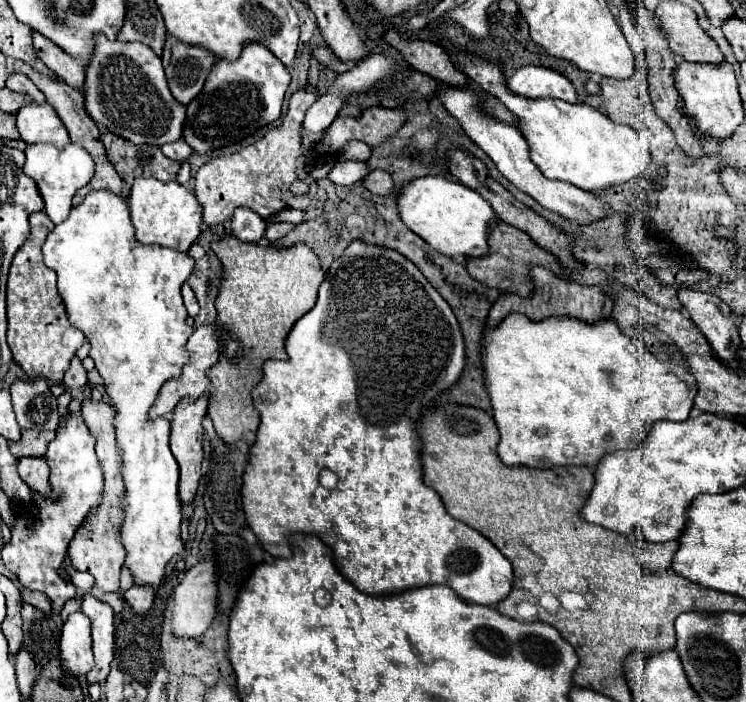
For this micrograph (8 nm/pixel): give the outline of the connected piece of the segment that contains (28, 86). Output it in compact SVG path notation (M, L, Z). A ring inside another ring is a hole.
M13 73L13 75L9 75L7 81L5 81L5 85L7 85L9 89L17 91L17 93L27 93L27 95L29 95L31 99L35 99L37 103L43 101L43 93L39 93L37 87L33 85L33 81L31 81L29 77L21 75L21 73Z

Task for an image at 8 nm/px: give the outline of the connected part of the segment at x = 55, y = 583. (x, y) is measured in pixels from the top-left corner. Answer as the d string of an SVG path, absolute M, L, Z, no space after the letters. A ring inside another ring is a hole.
M73 399L69 403L69 413L61 417L57 435L49 443L45 459L51 467L49 481L53 487L53 499L41 499L41 495L31 491L33 507L27 505L13 509L19 511L19 517L15 515L15 523L11 525L11 541L1 547L1 559L23 587L45 593L51 599L53 613L59 613L69 599L77 597L77 589L73 583L63 581L57 571L67 555L69 541L83 525L91 509L101 503L103 491L103 475L95 455L95 437L81 417L79 399ZM31 511L37 515L31 515Z

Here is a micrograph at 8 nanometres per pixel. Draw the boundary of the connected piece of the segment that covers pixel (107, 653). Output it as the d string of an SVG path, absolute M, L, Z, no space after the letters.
M93 591L83 595L81 611L91 619L91 635L93 635L93 653L95 653L95 667L89 671L89 683L101 683L109 675L109 665L113 661L113 619L115 613L111 605L99 601Z

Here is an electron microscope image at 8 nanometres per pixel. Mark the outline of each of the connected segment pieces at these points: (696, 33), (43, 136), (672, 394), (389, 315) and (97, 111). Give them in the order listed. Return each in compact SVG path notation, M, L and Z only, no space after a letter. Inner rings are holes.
M663 1L655 9L655 17L667 31L667 41L673 53L681 55L685 61L695 63L723 63L717 43L699 27L697 15L691 7L681 3Z
M31 103L17 113L17 131L25 143L49 143L57 149L69 145L69 133L49 103Z
M509 315L505 317L505 323L501 323L501 327L495 327L493 331L489 331L489 335L485 335L483 331L483 337L481 337L481 363L483 363L483 379L485 379L485 389L487 389L487 395L489 395L489 401L491 401L491 407L493 407L493 419L499 427L499 445L497 445L497 455L499 459L513 467L513 465L527 465L527 467L537 467L537 469L551 469L551 467L557 467L557 465L597 465L599 459L607 453L613 453L613 451L619 451L619 449L633 449L633 447L639 447L641 443L647 441L649 437L649 431L653 427L655 421L661 421L661 419L667 419L667 421L685 421L689 417L689 411L693 407L693 399L697 395L697 383L695 383L695 377L689 373L689 367L687 365L679 365L679 363L673 363L673 361L659 361L645 345L641 339L631 339L627 337L625 333L621 333L617 321L613 319L603 319L601 323L581 323L579 319L543 319L541 323L533 323L531 319L525 319L525 315Z
M353 241L349 247L343 251L339 259L333 261L329 267L325 281L319 287L319 297L315 307L305 313L289 331L285 339L285 351L289 355L287 361L265 361L263 363L263 379L253 391L253 405L263 417L263 423L259 425L257 439L249 447L249 459L245 465L245 475L243 475L243 487L241 487L241 497L243 497L243 511L247 525L259 537L259 543L263 549L273 555L273 557L289 557L289 541L287 537L291 533L313 533L317 535L327 547L333 549L333 561L341 575L345 575L351 583L355 583L357 589L371 593L371 595L385 595L385 593L395 593L395 591L405 591L413 587L423 587L423 585L449 585L459 597L471 603L479 605L495 605L501 599L505 599L511 591L513 585L513 567L511 563L503 557L503 553L481 533L475 529L467 527L463 521L453 519L439 495L429 489L423 483L421 475L421 461L419 461L419 435L415 429L415 423L419 419L421 409L427 409L435 405L437 397L441 395L443 389L449 389L453 383L457 383L463 367L465 367L465 345L463 337L459 331L459 323L447 305L447 301L437 293L437 289L425 279L425 275L409 261L405 259L399 251L393 251L389 247L375 247L365 241ZM321 469L331 469L337 473L339 481L335 489L325 489L319 483L319 471Z
M95 35L93 59L85 71L83 107L87 115L109 133L135 145L165 145L181 139L185 123L185 105L177 103L169 91L161 57L143 43L109 41Z

